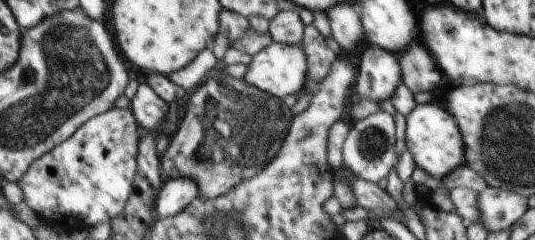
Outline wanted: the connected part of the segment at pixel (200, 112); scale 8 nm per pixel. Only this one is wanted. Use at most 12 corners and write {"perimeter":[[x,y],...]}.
{"perimeter":[[206,77],[163,151],[169,179],[226,194],[272,159],[283,98]]}

